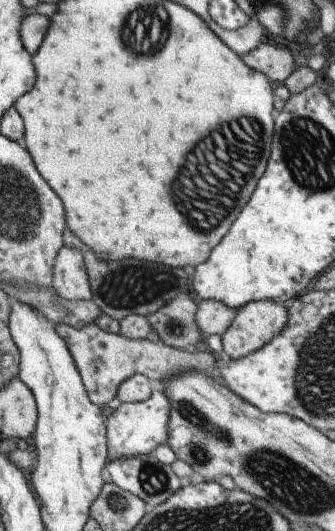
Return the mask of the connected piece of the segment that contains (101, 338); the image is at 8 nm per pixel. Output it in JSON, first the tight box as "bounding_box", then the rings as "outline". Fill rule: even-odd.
{"bounding_box":[55,321,223,407],"outline":[[[95,321],[81,329],[65,324],[59,324],[55,328],[57,333],[68,343],[89,397],[99,407],[116,398],[121,384],[137,374],[146,375],[157,386],[160,386],[161,382],[164,384],[167,379],[180,375],[183,371],[200,369],[215,377],[219,382],[223,382],[220,370],[215,363],[217,362],[217,354],[206,347],[191,354],[191,352],[171,347],[162,340],[156,343],[149,342],[146,339],[128,338],[121,333],[114,334],[102,330]]]}

